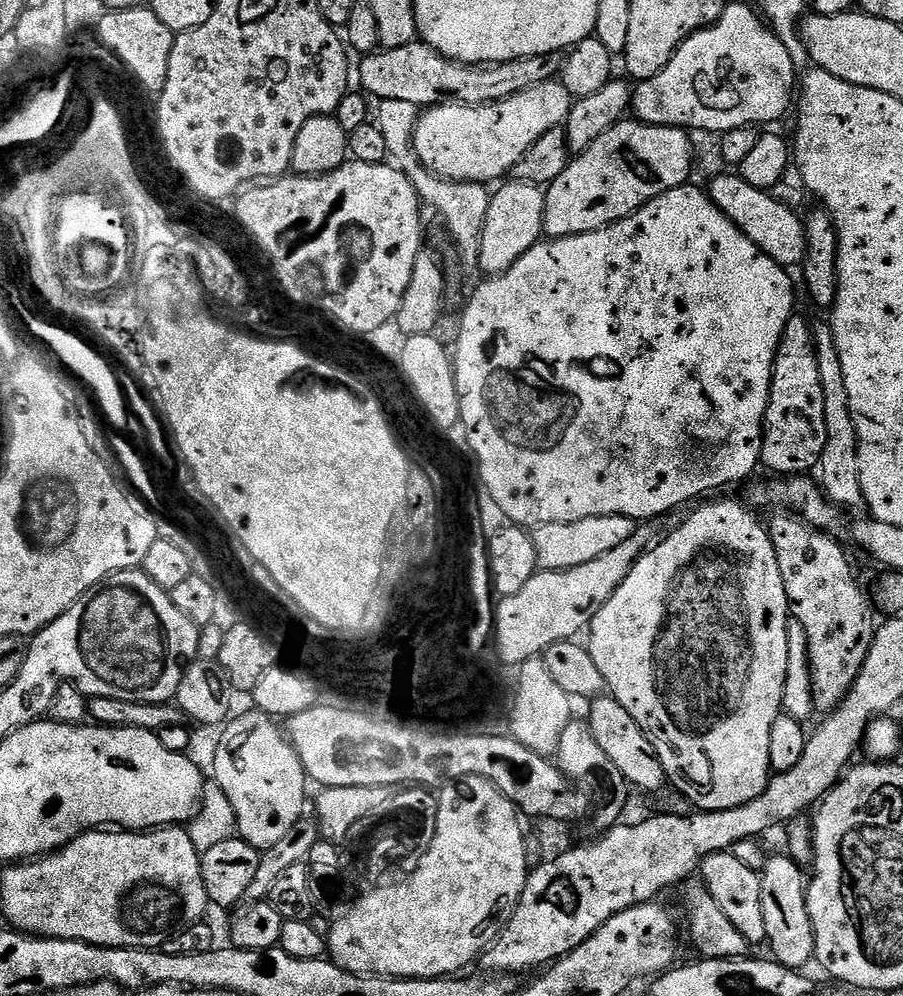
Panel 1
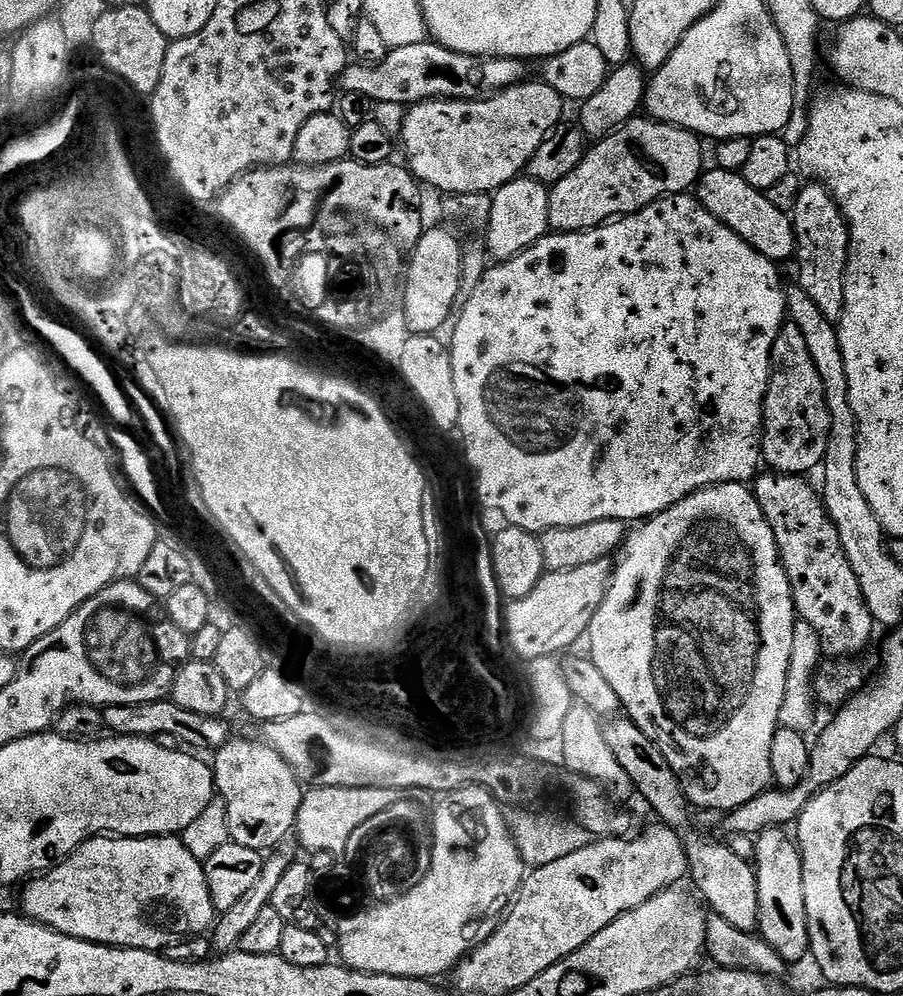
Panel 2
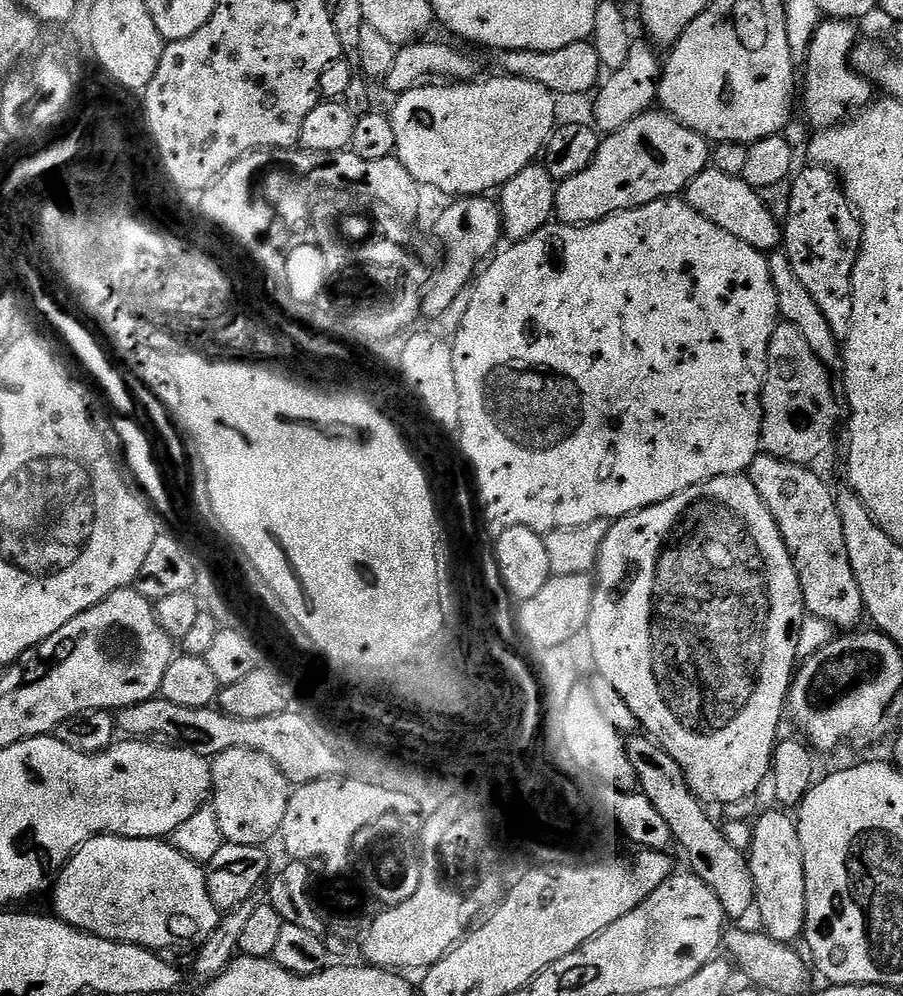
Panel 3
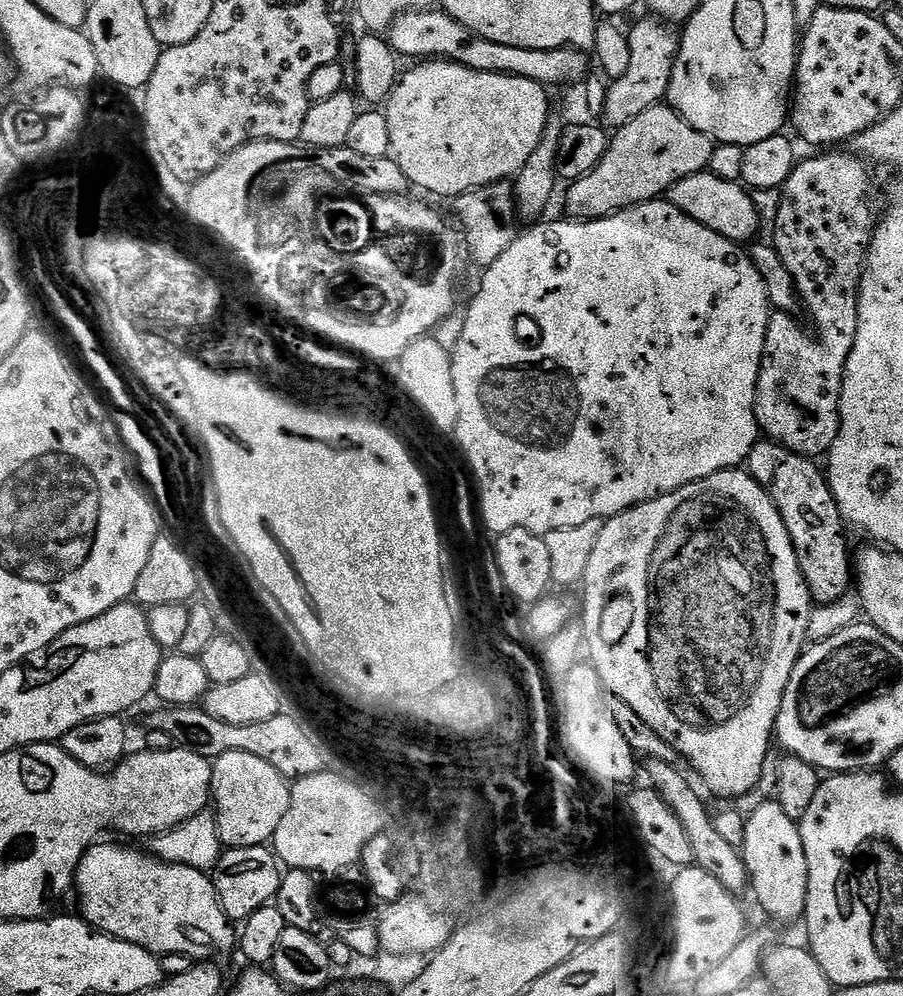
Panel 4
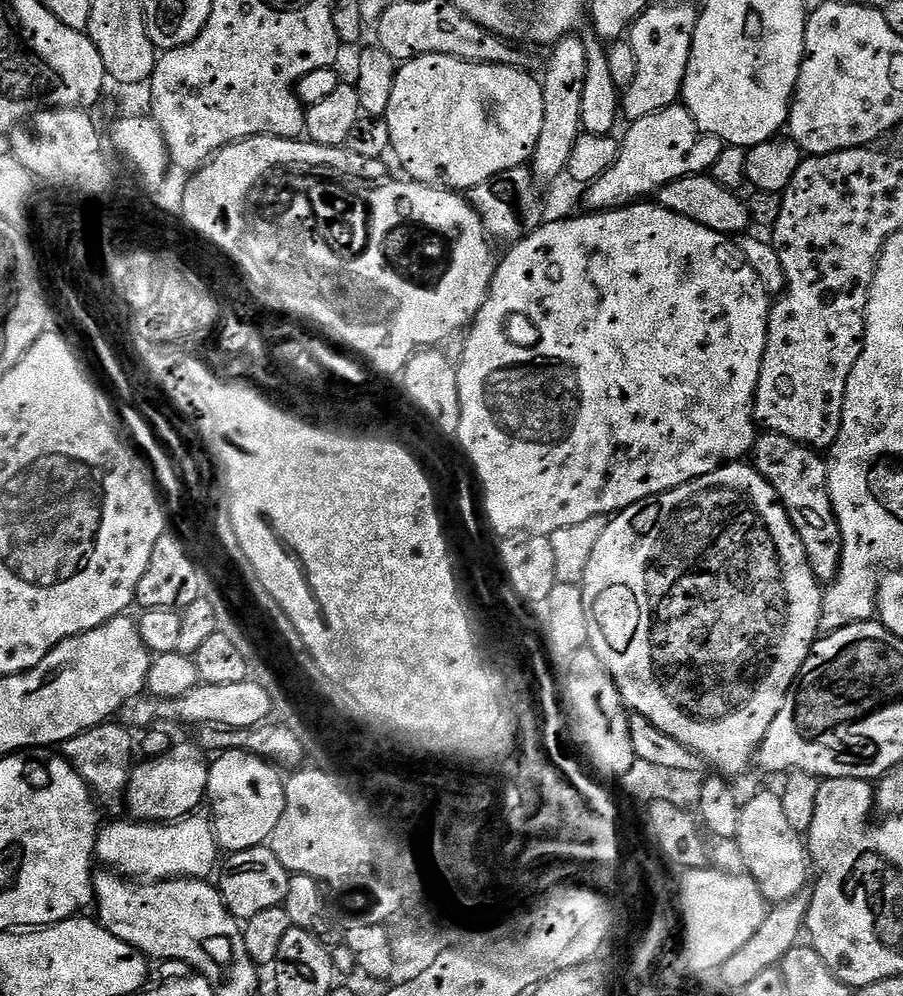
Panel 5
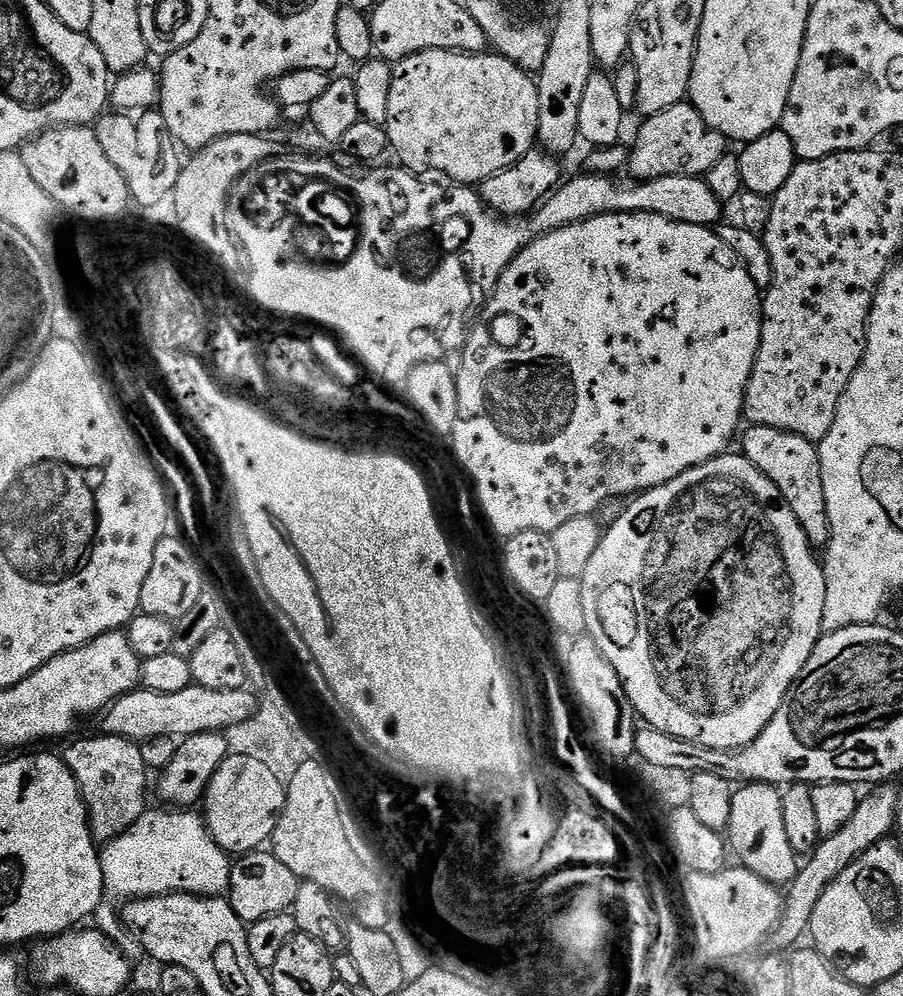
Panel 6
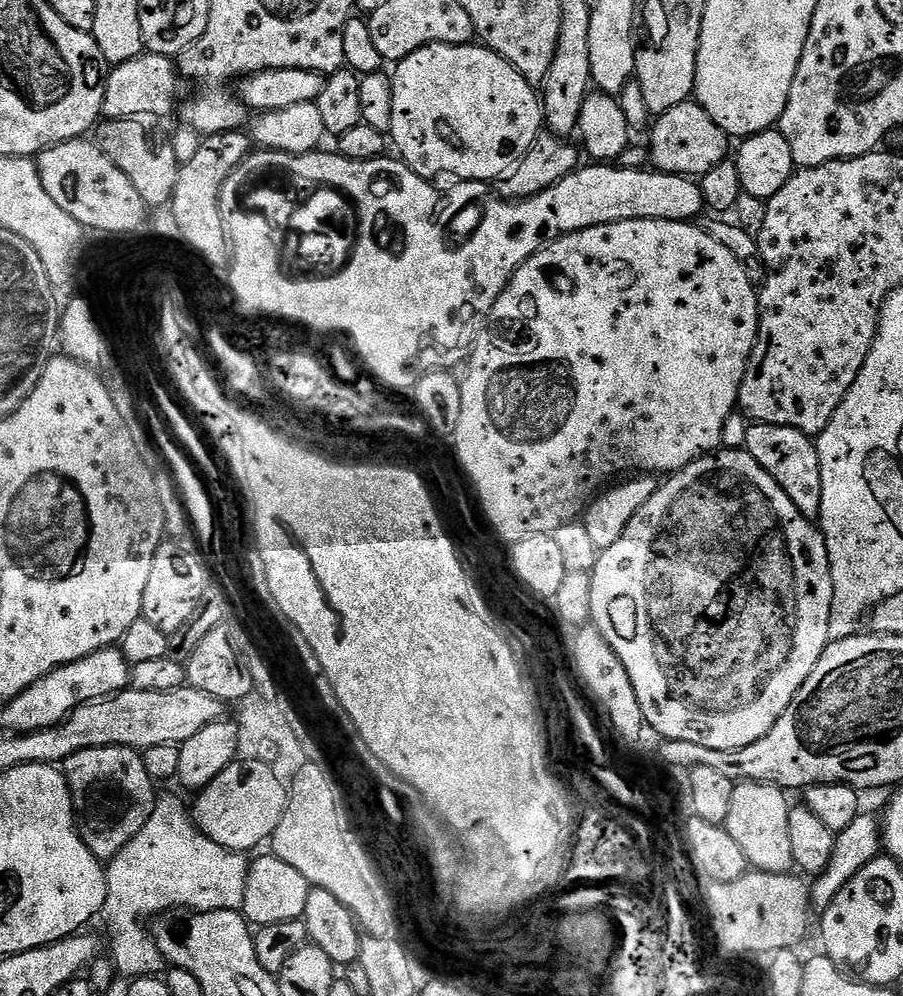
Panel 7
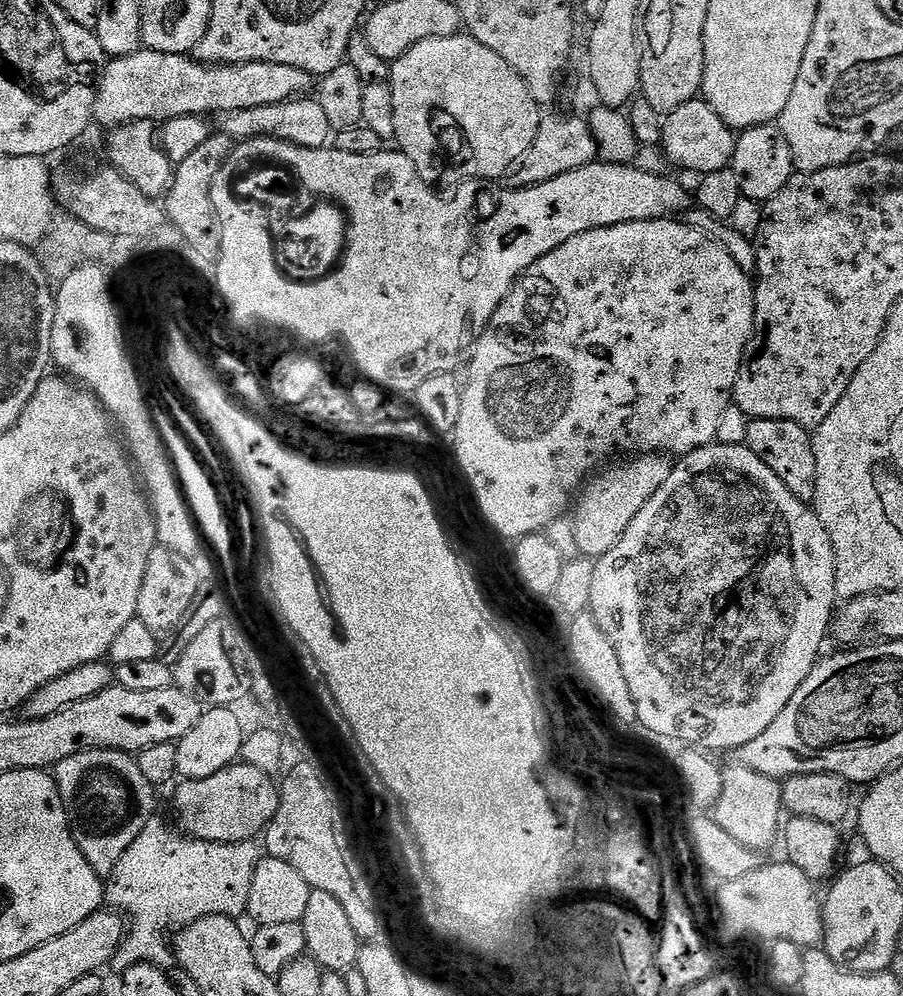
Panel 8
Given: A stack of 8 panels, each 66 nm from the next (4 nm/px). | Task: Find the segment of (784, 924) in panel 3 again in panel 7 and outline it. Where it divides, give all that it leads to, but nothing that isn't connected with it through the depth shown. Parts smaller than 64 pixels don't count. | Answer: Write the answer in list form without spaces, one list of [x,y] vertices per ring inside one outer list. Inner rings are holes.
[[[745,780],[737,783],[732,789],[723,827],[728,829],[730,838],[738,842],[742,854],[753,869],[785,874],[793,871],[788,821],[790,801],[784,796],[787,796],[785,789],[779,788],[776,784],[763,784],[757,780]]]

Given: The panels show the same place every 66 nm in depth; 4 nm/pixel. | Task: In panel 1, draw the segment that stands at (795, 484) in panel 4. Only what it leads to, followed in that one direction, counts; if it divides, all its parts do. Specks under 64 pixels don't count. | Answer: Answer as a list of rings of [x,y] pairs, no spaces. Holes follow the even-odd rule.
[[[776,510],[771,514],[772,521],[769,519],[766,527],[772,535],[772,545],[778,554],[778,570],[782,570],[782,586],[786,586],[788,611],[791,619],[797,620],[802,630],[806,630],[812,671],[812,698],[816,708],[827,714],[844,701],[866,662],[866,654],[870,650],[872,639],[876,637],[878,627],[877,621],[872,621],[874,606],[869,595],[867,598],[860,589],[860,584],[852,573],[852,564],[848,561],[843,546],[836,541],[835,535],[812,528],[799,516],[787,510]]]

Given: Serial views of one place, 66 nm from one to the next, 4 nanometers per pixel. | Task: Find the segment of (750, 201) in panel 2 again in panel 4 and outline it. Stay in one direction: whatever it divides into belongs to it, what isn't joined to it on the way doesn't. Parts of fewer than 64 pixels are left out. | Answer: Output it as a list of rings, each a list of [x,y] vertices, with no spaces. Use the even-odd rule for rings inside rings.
[[[705,170],[690,174],[690,178],[682,178],[668,189],[666,196],[671,204],[682,210],[682,214],[694,218],[694,222],[702,222],[706,230],[714,230],[714,234],[722,234],[722,238],[752,242],[757,239],[756,231],[761,231],[760,215],[752,201],[752,192],[735,180],[718,178],[718,174]]]

